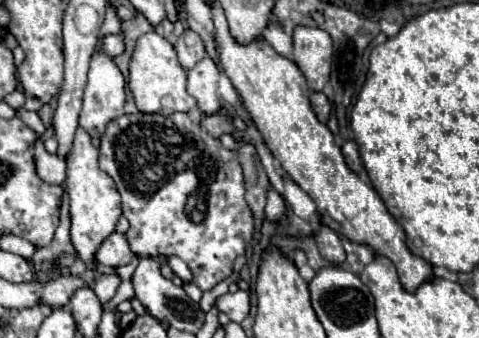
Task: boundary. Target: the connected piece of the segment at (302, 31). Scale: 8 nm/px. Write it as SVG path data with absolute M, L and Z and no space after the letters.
M298 25L294 29L292 61L306 77L312 91L322 91L332 66L332 39L324 29Z

